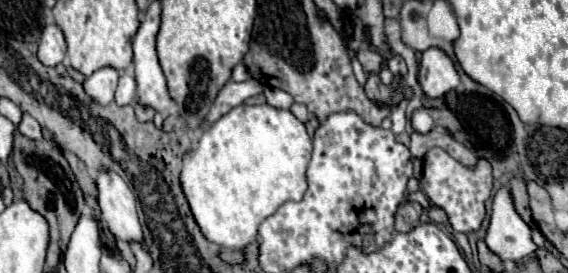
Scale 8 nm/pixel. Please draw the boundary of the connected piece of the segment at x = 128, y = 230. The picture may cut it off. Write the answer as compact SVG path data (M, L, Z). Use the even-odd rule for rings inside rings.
M102 168L96 178L98 204L102 220L118 240L142 242L142 228L136 214L136 196L128 184L108 168Z

